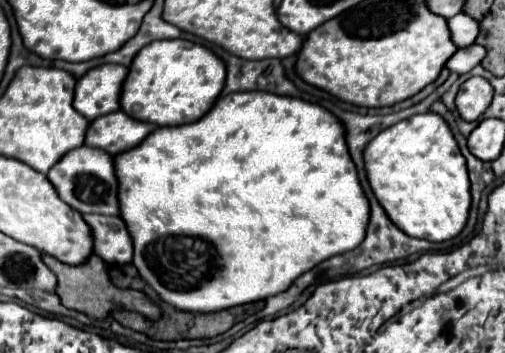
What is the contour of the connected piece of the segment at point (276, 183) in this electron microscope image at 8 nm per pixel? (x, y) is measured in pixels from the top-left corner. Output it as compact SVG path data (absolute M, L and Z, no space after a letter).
M242 92L242 94L226 94L220 96L214 106L200 120L182 126L154 128L148 134L148 142L140 142L136 150L128 150L128 154L116 154L112 158L116 162L116 178L120 182L120 218L128 226L134 244L134 266L140 276L158 292L158 296L186 312L218 312L224 308L232 308L238 304L248 304L256 300L264 300L268 296L284 292L300 274L308 272L320 260L330 256L354 250L362 238L366 236L366 226L370 218L368 200L358 182L356 166L348 154L348 146L344 142L344 126L336 116L324 110L318 104L304 102L300 98L278 96L270 92Z

